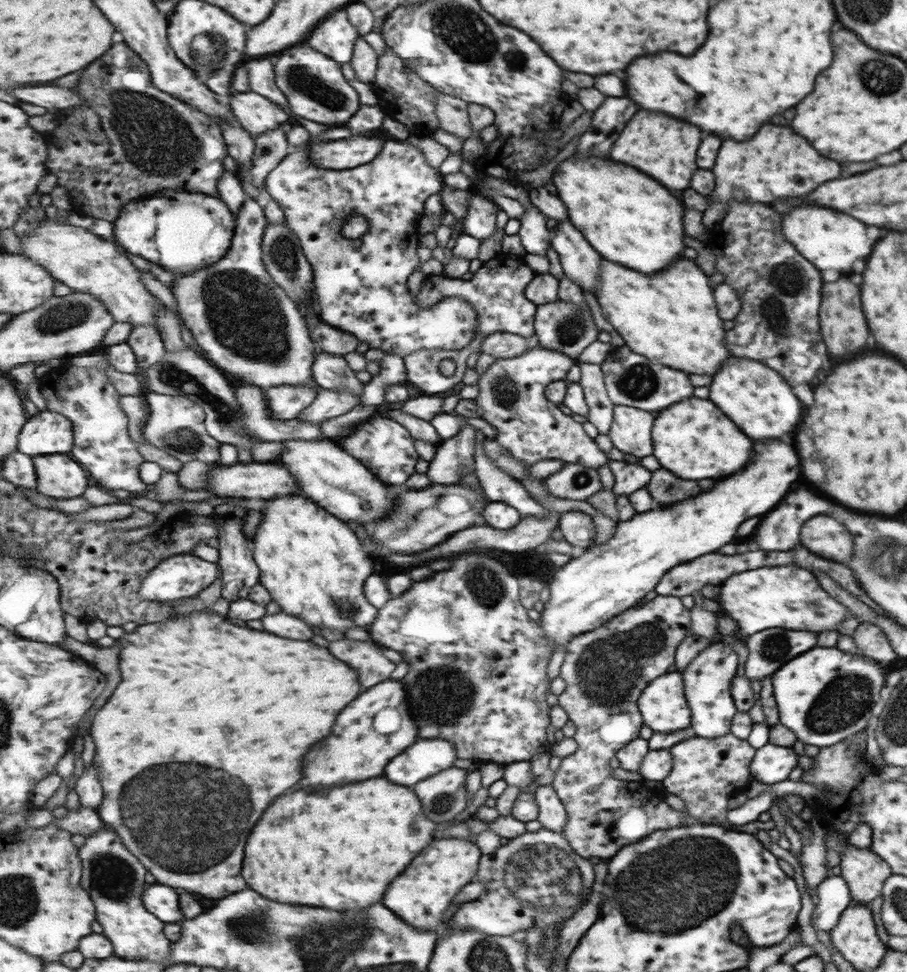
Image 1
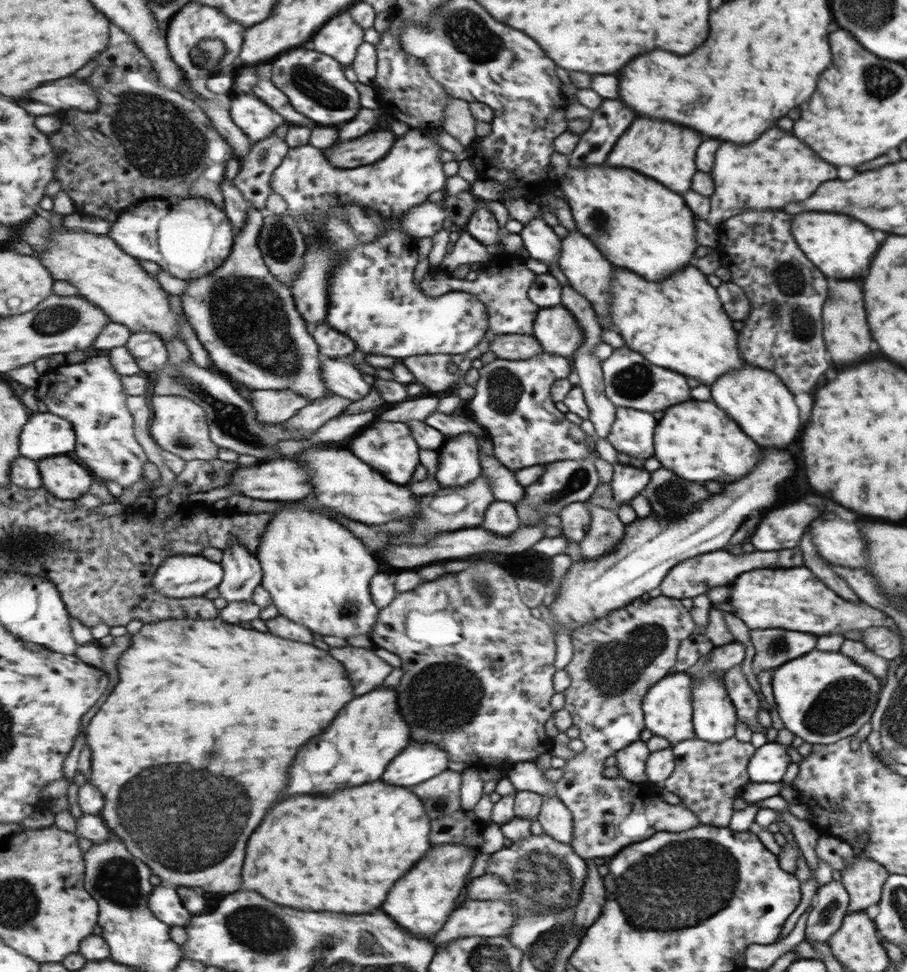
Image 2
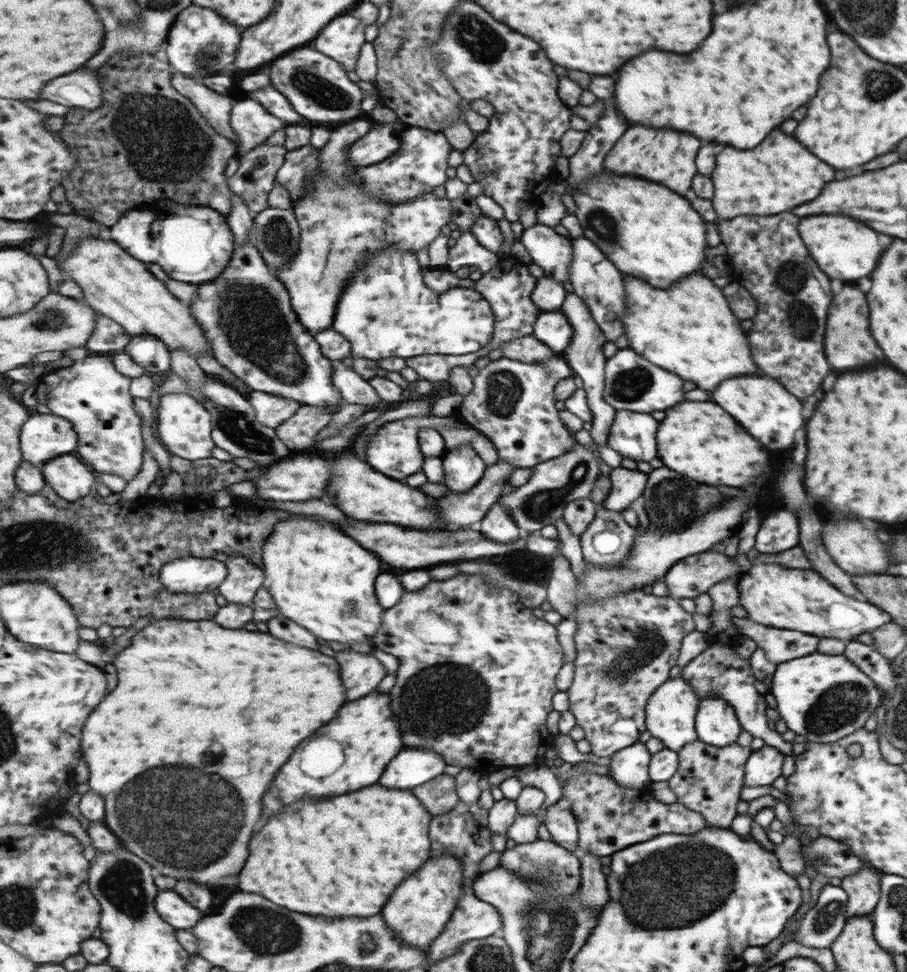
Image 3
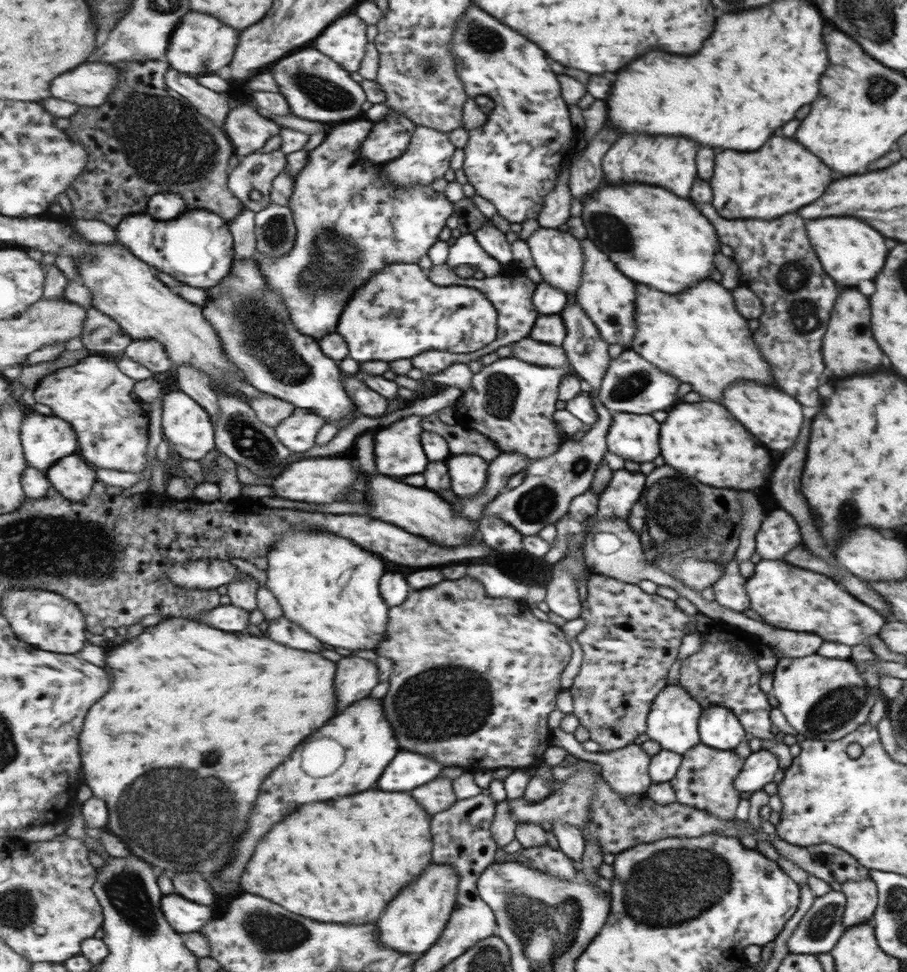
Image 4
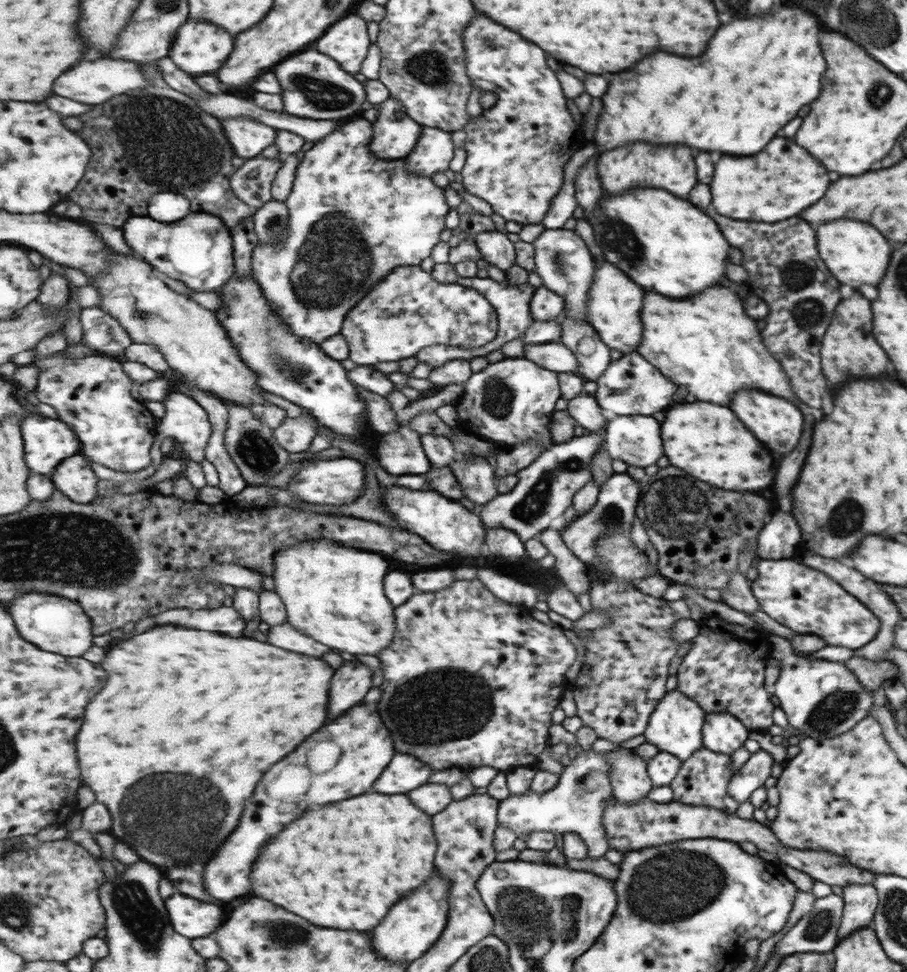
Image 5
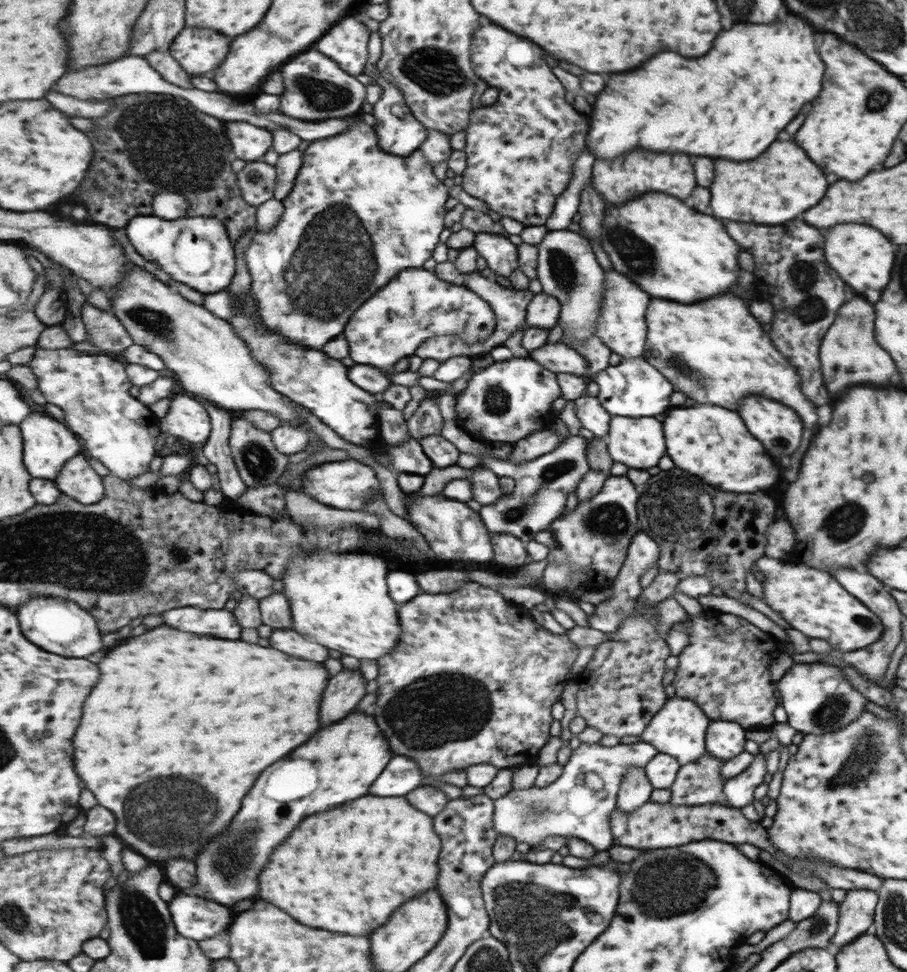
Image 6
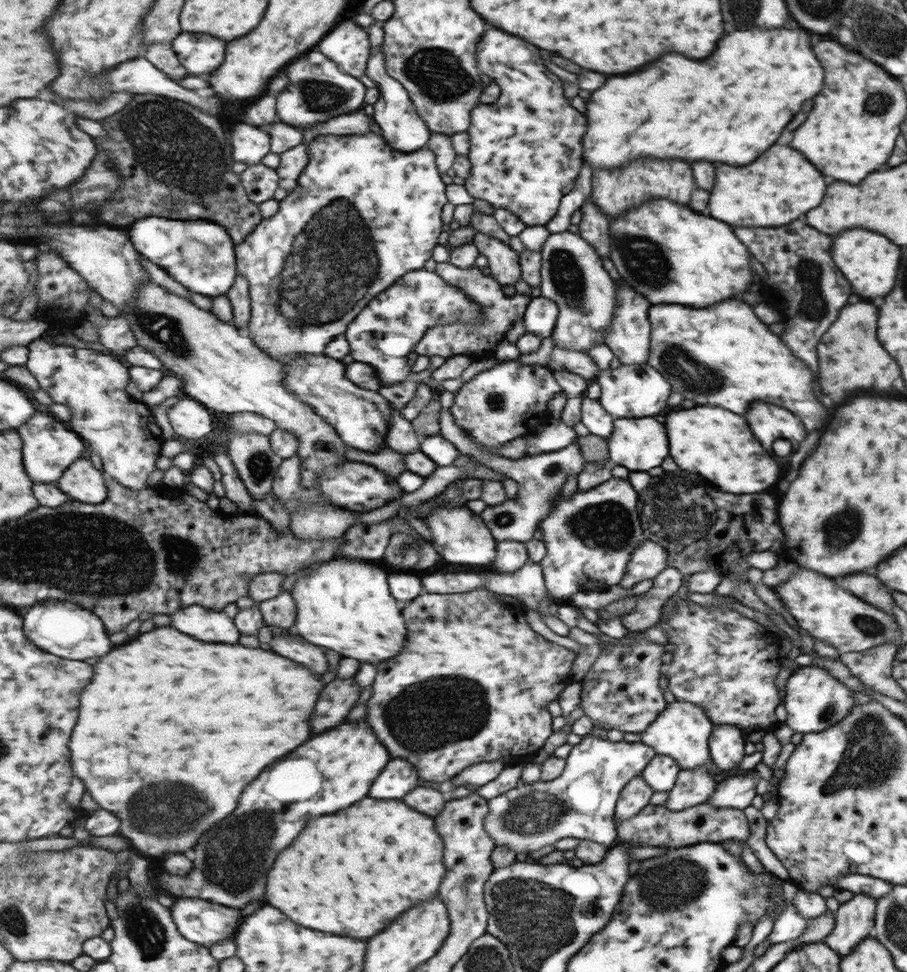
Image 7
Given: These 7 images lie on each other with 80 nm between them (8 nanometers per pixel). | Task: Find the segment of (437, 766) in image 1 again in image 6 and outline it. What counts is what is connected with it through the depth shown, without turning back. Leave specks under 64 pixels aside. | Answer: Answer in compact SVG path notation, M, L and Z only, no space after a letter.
M395 756L393 762L385 768L385 774L373 786L375 796L407 796L415 788L423 786L421 766L407 756Z

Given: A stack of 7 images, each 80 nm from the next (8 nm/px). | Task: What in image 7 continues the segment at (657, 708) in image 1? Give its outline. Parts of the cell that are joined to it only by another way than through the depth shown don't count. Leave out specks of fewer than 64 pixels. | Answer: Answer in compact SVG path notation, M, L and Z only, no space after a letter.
M673 701L669 703L669 710L640 733L640 741L652 747L657 755L665 755L674 759L681 769L695 769L703 765L708 771L718 773L719 771L711 761L708 751L708 738L713 728L713 722L704 713L701 707L690 702Z

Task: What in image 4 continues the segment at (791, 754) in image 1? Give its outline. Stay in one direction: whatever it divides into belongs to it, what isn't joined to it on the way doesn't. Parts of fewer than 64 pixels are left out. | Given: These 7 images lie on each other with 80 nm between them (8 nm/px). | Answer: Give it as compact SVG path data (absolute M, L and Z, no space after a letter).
M769 747L749 753L744 760L744 766L736 777L735 787L737 794L743 792L755 792L762 789L767 782L773 780L773 774L777 772L777 757L770 751Z

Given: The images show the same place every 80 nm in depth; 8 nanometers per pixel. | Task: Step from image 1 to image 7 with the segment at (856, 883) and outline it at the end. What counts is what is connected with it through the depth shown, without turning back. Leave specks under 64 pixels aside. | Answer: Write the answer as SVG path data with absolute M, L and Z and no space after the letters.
M853 893L834 912L831 933L822 941L841 956L848 955L865 940L869 928L875 926L875 899L869 895Z

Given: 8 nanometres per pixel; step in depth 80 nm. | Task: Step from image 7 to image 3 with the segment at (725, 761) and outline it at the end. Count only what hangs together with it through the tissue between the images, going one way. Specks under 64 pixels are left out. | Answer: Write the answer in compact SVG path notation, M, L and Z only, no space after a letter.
M715 695L698 698L694 716L694 731L697 740L711 746L727 746L735 742L739 734L739 724L735 720L732 706Z

